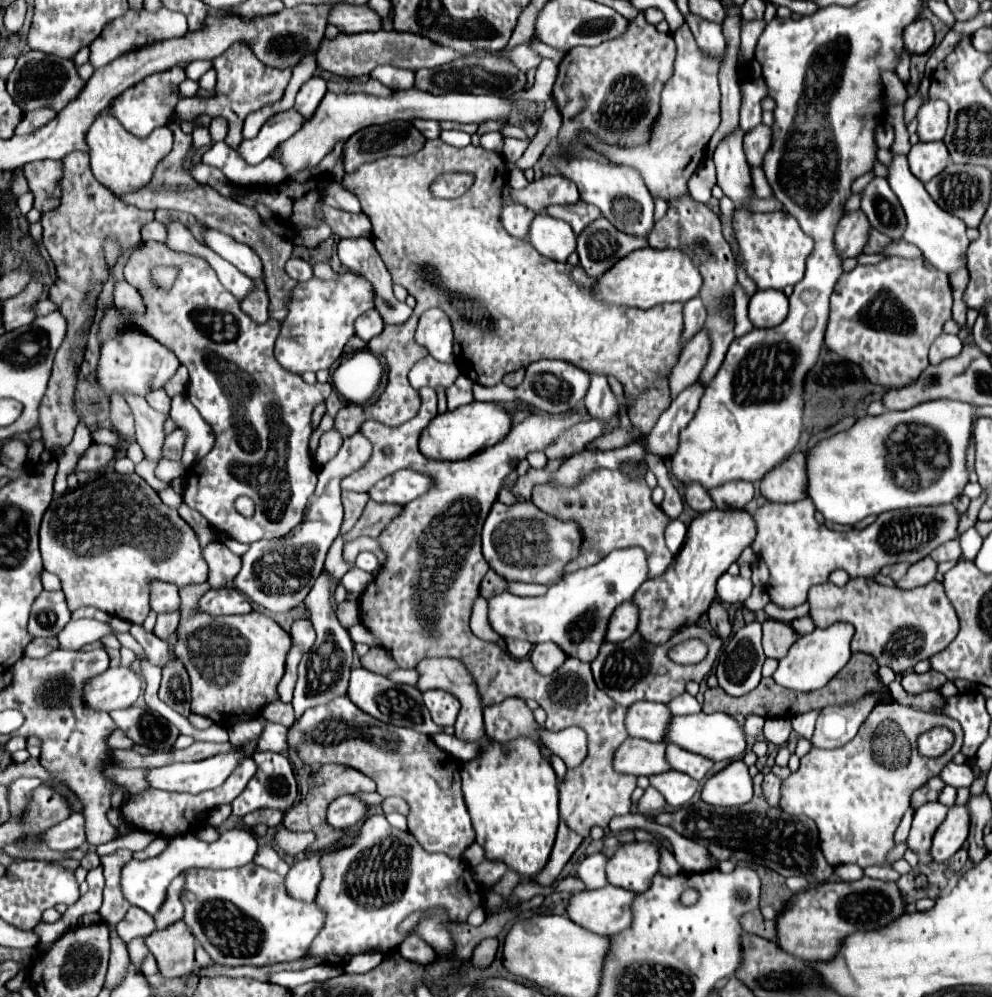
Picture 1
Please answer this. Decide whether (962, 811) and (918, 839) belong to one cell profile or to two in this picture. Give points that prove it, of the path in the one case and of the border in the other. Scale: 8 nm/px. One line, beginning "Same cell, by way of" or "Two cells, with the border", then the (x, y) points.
Two cells, with the border (929, 856), (934, 835), (937, 833), (937, 828), (945, 821), (948, 808)

